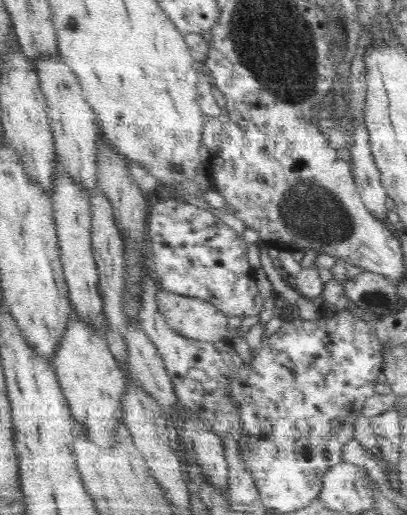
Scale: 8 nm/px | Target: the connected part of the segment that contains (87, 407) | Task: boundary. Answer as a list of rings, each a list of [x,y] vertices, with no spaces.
[[[75,313],[69,317],[67,331],[58,346],[57,353],[51,359],[51,366],[74,421],[86,427],[87,436],[93,444],[103,448],[112,446],[124,416],[120,403],[124,396],[126,376],[122,368],[117,364],[117,359],[113,358],[101,333],[80,321]]]

